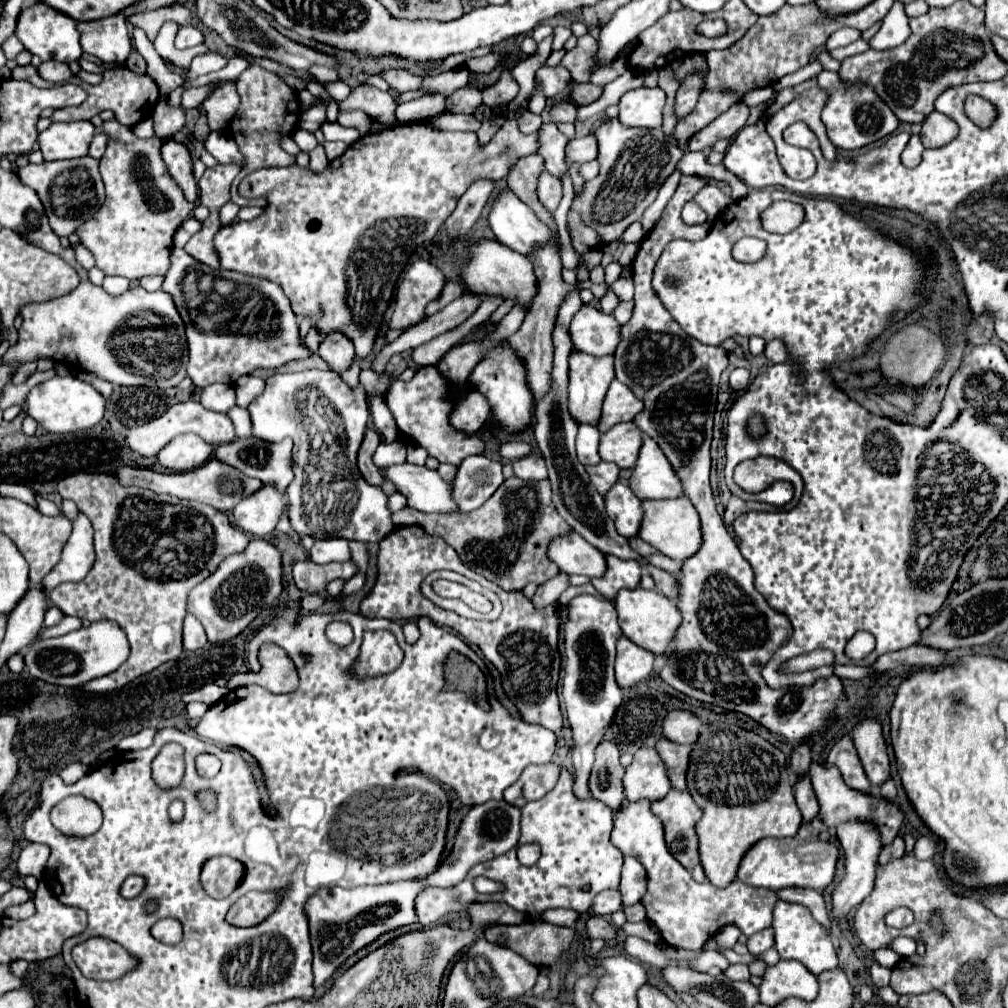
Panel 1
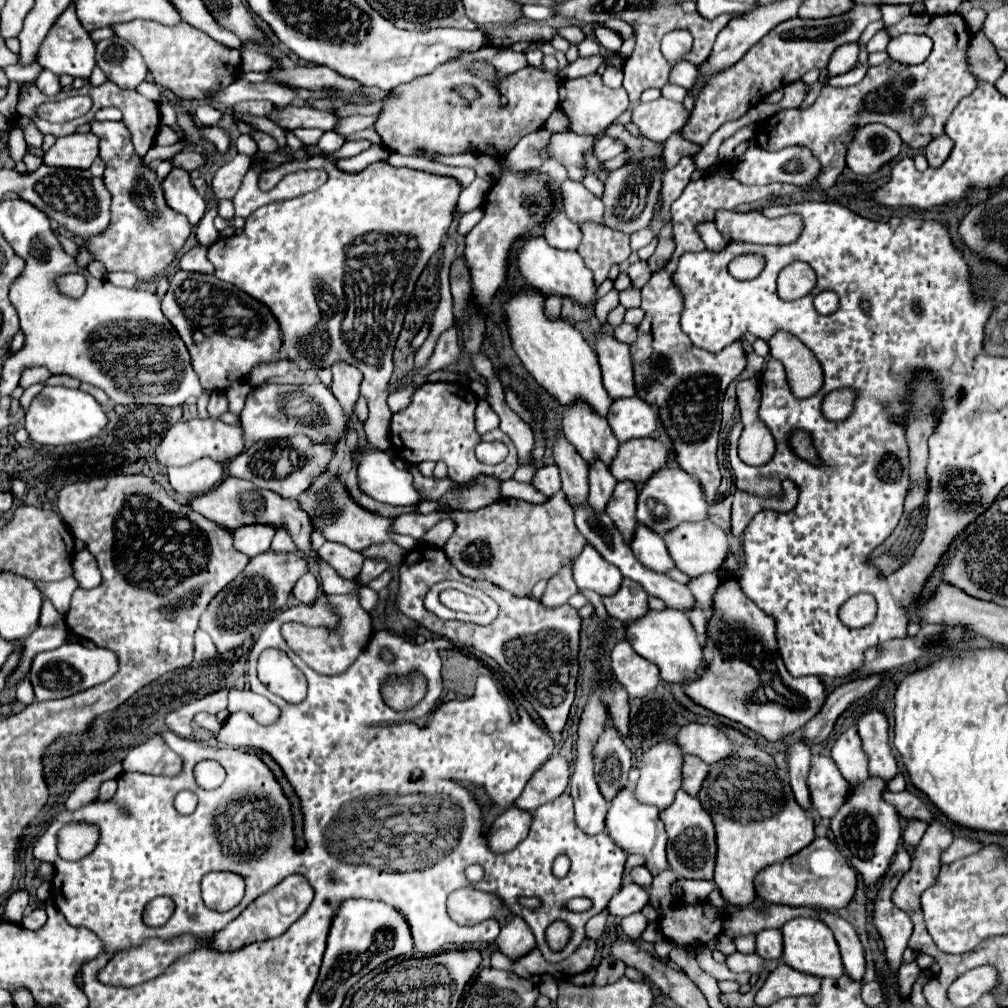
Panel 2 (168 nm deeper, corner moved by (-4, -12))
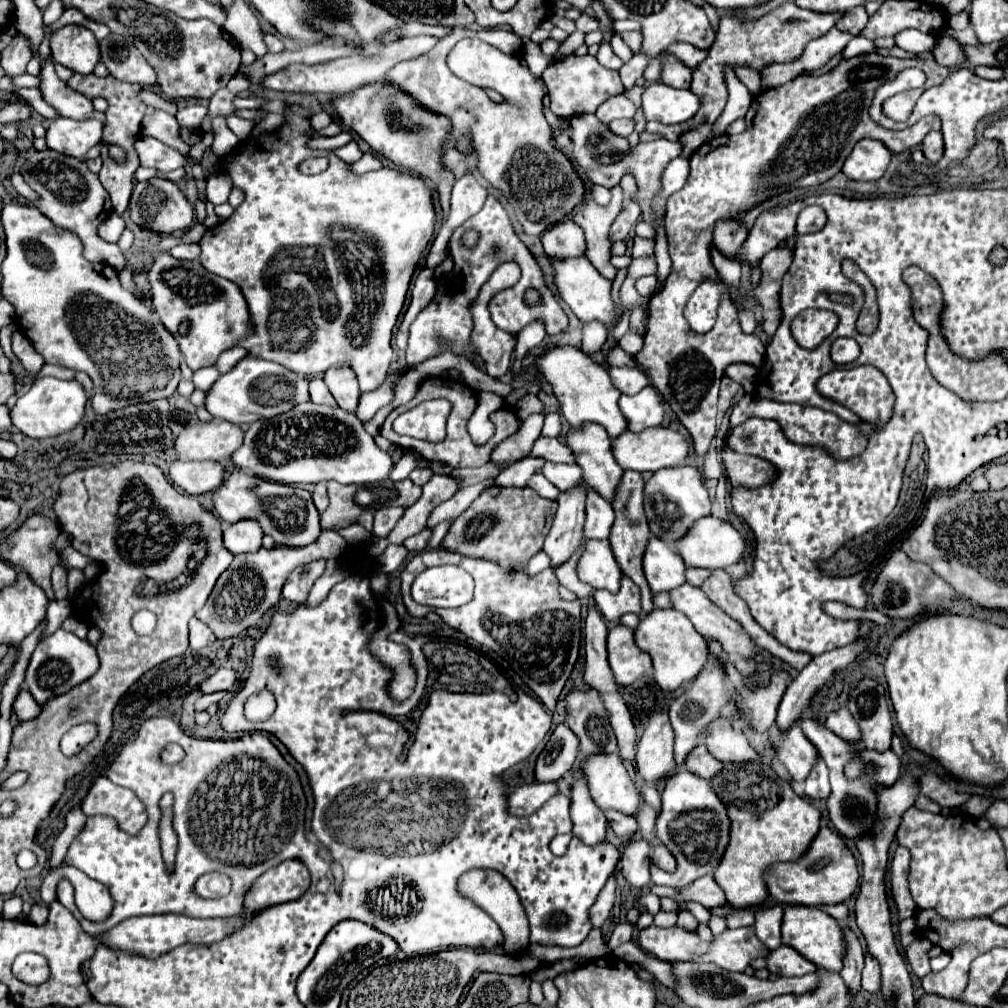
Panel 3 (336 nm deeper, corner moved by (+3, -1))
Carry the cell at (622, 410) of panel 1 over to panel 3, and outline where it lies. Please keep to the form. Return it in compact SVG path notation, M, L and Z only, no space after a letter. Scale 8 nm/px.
M651 385L641 389L637 395L621 395L619 409L627 419L627 429L637 433L647 427L661 423L665 413L665 401L659 397L659 391Z

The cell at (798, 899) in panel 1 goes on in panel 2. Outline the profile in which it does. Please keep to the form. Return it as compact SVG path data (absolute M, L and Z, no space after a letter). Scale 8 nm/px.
M822 910L822 922L826 922L828 928L834 932L834 938L836 938L840 952L842 952L846 974L852 980L862 982L862 976L866 972L866 960L864 960L864 946L858 938L856 930L846 920L834 916L828 910Z

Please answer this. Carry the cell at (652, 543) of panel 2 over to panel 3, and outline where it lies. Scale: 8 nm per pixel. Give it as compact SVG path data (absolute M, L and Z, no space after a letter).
M655 535L649 539L645 549L643 571L653 593L671 591L685 583L683 559L671 547L667 547L663 539L657 539Z

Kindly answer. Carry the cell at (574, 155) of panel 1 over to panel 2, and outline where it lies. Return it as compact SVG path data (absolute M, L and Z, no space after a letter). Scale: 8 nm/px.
M602 136L602 138L598 138L598 142L596 142L596 146L594 146L594 154L596 154L598 160L606 162L608 158L614 158L614 156L618 156L620 152L624 152L624 148L626 148L626 146L624 146L620 140L614 140L614 138L610 138L610 136Z

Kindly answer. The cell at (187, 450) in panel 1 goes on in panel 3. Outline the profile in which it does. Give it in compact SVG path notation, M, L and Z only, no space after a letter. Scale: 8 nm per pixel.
M173 461L169 467L171 481L187 493L209 493L223 481L225 469L217 461Z

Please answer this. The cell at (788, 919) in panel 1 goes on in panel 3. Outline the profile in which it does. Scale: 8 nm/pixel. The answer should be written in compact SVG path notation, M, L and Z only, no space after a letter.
M785 905L783 909L783 925L781 925L781 941L787 947L793 947L805 959L815 963L817 967L825 967L829 971L841 971L843 957L843 933L833 917L823 913L819 907L803 907L803 905Z

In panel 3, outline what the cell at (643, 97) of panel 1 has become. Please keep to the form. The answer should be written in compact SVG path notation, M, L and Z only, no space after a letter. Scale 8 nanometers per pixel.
M659 81L643 91L641 109L647 121L683 123L697 113L699 99L689 89L675 89Z

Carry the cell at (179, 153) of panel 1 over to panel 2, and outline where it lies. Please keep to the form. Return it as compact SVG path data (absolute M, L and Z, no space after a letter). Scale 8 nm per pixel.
M174 168L162 182L162 192L166 196L166 204L188 218L188 222L196 228L200 218L206 212L204 198L190 184L190 176L186 170Z

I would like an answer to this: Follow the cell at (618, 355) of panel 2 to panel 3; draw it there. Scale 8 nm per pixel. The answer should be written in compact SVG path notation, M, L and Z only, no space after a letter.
M607 365L607 373L609 373L613 385L625 395L635 395L649 383L647 377L639 369L633 369L633 367L611 367L611 365Z

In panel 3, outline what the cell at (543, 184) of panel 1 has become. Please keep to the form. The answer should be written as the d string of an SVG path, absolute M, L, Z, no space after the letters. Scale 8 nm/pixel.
M563 219L555 223L551 229L547 229L541 235L541 241L545 253L553 257L575 257L585 253L583 229L579 229L579 225L575 225L575 221L571 219Z

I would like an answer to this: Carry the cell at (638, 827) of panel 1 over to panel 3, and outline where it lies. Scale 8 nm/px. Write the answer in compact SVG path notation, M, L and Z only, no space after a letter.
M619 755L585 757L581 759L581 769L589 779L591 797L599 809L637 815L641 797Z

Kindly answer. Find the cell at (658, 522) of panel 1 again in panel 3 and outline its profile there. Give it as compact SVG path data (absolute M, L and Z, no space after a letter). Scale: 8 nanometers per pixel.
M707 515L707 517L701 517L699 521L695 521L687 529L687 533L679 541L675 541L675 551L683 557L685 565L703 567L709 571L711 569L725 569L725 567L737 563L743 549L745 549L745 541L739 535L739 531L733 525L729 525L727 521L717 519L713 515Z

